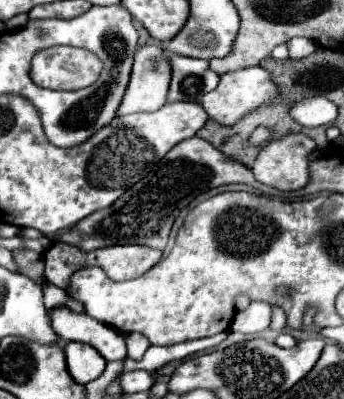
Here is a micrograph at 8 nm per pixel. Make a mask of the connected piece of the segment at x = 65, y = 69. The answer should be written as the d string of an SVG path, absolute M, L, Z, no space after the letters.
M55 46L38 50L32 56L30 76L48 90L78 90L98 80L102 62L86 50Z

